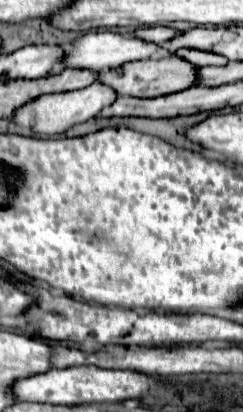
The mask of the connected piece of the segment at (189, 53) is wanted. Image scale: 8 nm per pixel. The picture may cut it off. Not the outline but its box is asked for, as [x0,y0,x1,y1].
[179,48,227,66]

